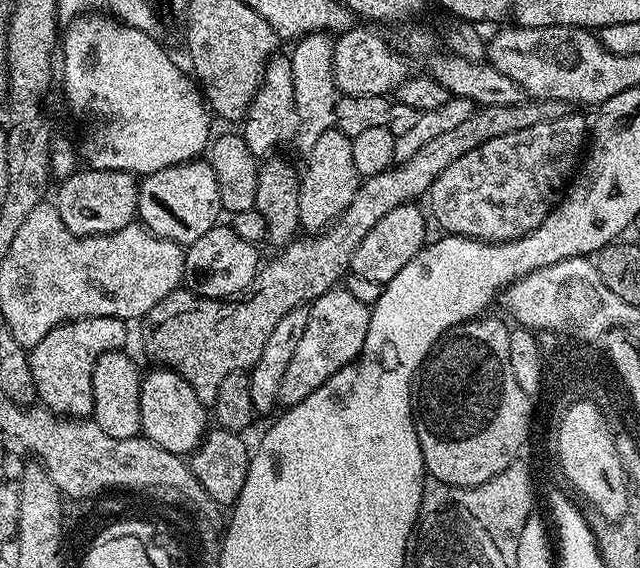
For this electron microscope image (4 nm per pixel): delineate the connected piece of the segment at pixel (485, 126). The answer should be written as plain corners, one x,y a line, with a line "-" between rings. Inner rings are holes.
525,99
506,107
485,105
473,108
470,119
458,123
458,127
453,127
451,131
437,135
431,143
426,143
426,147
420,148
412,158
393,164
391,169
382,171
378,175
363,178
359,191
350,202
350,207
346,207
343,217
336,224
328,226
322,233
304,235
293,240
291,245
283,246
277,252
280,254
269,265
267,262
259,270
258,277
261,282
264,280
264,286
248,295
253,295
253,297
245,296
243,299
200,297
197,293
178,287
170,295
166,295
166,299
154,303
154,307
150,307
150,311
139,322
145,355
153,357
156,360
153,362
157,366
173,369
178,375
182,375
182,379
186,379
186,383
190,383
190,387
194,387
200,401
212,403
223,379
232,372
251,370
252,366
258,363
258,355
262,355
262,347
266,347
266,339
270,339
274,327
278,327
278,322
291,309
301,308
305,303
315,301
326,291
335,289
341,284
342,278
352,268
352,256
354,251
358,251
358,243
362,243
362,239
366,239
368,232
383,217
390,215
390,211
394,211
394,207
419,202
421,200
419,197
423,193
425,196
431,190
434,179
438,179
438,175
442,175
442,171
446,171
446,167
450,167
450,163
462,159
462,155
474,151
474,147
482,147
482,143
490,143
490,139
498,139
501,135
510,135
513,131
523,131
526,127
534,127
534,123
562,119
569,112
568,102
558,99
546,99
545,101

